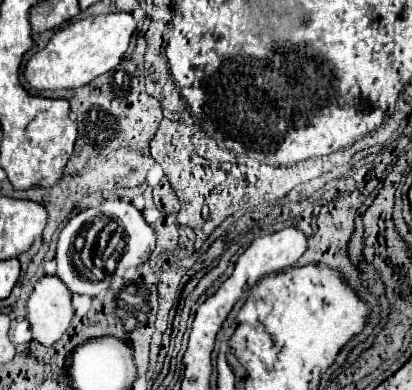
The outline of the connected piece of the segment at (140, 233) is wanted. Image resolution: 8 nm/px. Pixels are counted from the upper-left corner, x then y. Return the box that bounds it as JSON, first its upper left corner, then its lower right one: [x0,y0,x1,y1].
[104,202,156,276]

